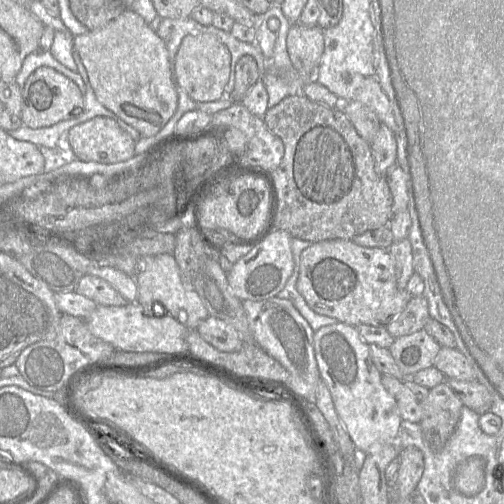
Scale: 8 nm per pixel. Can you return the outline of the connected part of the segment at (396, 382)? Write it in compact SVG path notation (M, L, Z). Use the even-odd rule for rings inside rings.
M382 375L381 382L385 389L396 400L401 419L412 423L420 423L422 409L412 392L406 387L403 380L390 375Z

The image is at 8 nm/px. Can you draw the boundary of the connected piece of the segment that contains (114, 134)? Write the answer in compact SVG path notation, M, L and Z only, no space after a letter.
M97 116L70 128L62 135L56 149L81 161L114 164L129 160L135 155L135 141L126 130L118 125L116 120Z

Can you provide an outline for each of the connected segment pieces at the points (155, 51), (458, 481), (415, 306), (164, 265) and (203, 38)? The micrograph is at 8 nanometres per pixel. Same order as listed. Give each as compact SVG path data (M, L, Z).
M125 9L105 26L74 36L74 49L85 66L97 100L108 110L134 127L141 137L155 136L172 118L178 106L178 94L172 80L171 63L165 42L132 9Z
M472 456L462 461L453 474L455 489L465 496L478 494L485 484L485 461L478 456Z
M424 295L410 296L405 308L386 326L393 338L413 334L424 328L430 318Z
M163 253L140 259L140 269L134 278L138 289L137 301L143 307L144 313L150 315L151 304L161 304L166 308L167 315L172 316L189 330L196 330L210 314L193 286L183 284L182 275L173 254Z
M192 33L183 39L176 54L177 83L196 103L217 101L229 82L230 65L230 52L218 38L209 33Z

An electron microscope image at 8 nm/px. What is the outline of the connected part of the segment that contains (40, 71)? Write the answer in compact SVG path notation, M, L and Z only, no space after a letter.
M41 66L27 79L22 88L22 125L38 129L79 116L84 109L84 95L70 78L57 70Z

